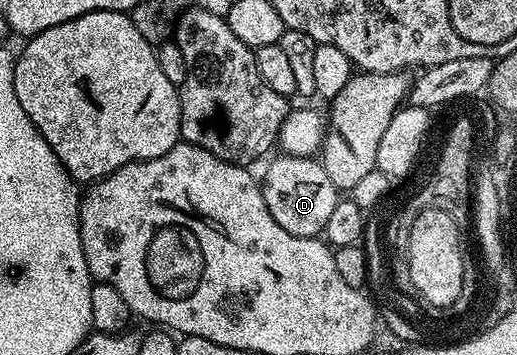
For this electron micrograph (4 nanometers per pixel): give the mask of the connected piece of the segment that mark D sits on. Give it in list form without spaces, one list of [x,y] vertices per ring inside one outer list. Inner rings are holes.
[[[279,153],[277,157],[269,159],[271,162],[266,170],[266,179],[263,177],[260,182],[264,204],[268,204],[268,212],[272,212],[272,220],[276,220],[276,224],[280,224],[284,232],[292,232],[292,236],[312,238],[321,235],[324,224],[328,224],[328,215],[331,214],[332,208],[336,208],[340,191],[332,184],[332,180],[328,180],[328,172],[324,172],[321,161],[313,157],[297,158],[283,153]]]

